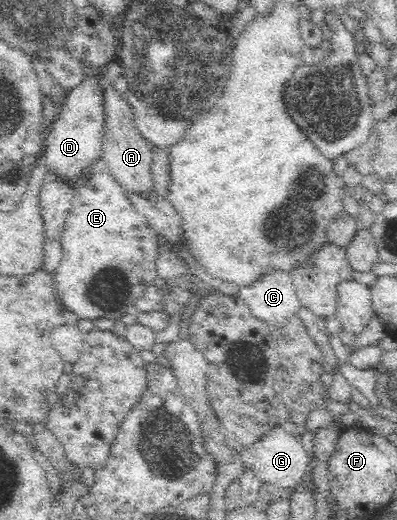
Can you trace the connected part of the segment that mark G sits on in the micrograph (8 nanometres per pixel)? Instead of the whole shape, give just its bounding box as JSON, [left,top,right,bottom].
[251,429,313,488]

